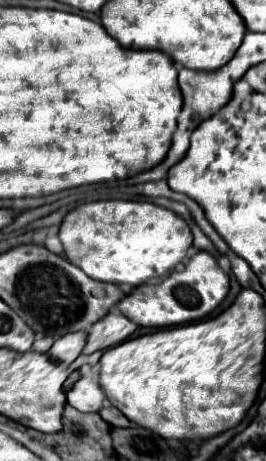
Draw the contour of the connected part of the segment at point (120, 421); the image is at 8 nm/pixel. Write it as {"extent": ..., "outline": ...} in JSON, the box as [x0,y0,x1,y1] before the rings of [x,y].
{"extent":[99,405,131,427],"outline":[[[113,405],[103,407],[103,409],[99,411],[99,415],[101,415],[109,425],[113,425],[113,427],[129,427],[129,425],[131,425],[131,421],[129,421],[119,409],[115,409]]]}

